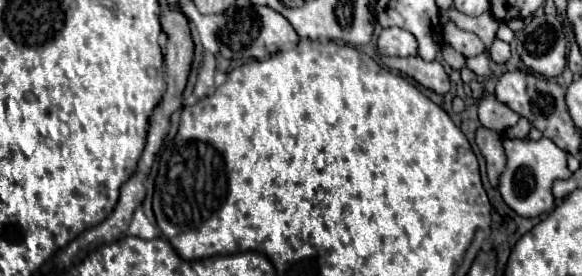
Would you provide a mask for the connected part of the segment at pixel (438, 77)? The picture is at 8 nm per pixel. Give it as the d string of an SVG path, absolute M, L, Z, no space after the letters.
M419 55L413 57L389 57L383 59L383 63L389 69L397 69L403 75L413 77L417 83L421 83L423 87L435 91L435 93L447 93L451 89L449 83L449 75L445 73L443 65L439 61L423 61Z

